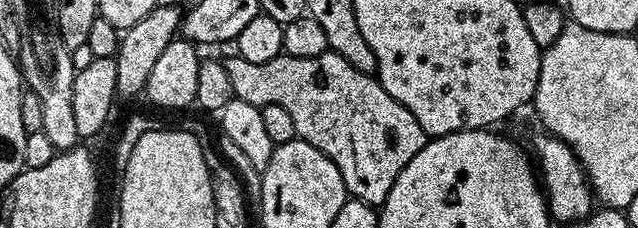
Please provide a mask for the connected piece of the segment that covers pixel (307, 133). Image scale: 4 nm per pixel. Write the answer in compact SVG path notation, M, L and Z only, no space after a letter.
M282 53L278 58L265 64L249 64L249 60L238 56L226 59L229 81L233 84L235 97L245 100L257 107L280 106L293 116L293 128L303 141L313 144L333 164L337 164L337 172L341 172L341 180L345 180L348 195L356 202L368 202L370 206L382 207L389 196L389 188L401 176L401 168L421 152L423 145L429 141L429 135L417 124L417 116L405 108L389 92L385 92L378 77L361 72L349 64L341 56L333 53L322 54L316 58L294 58Z

